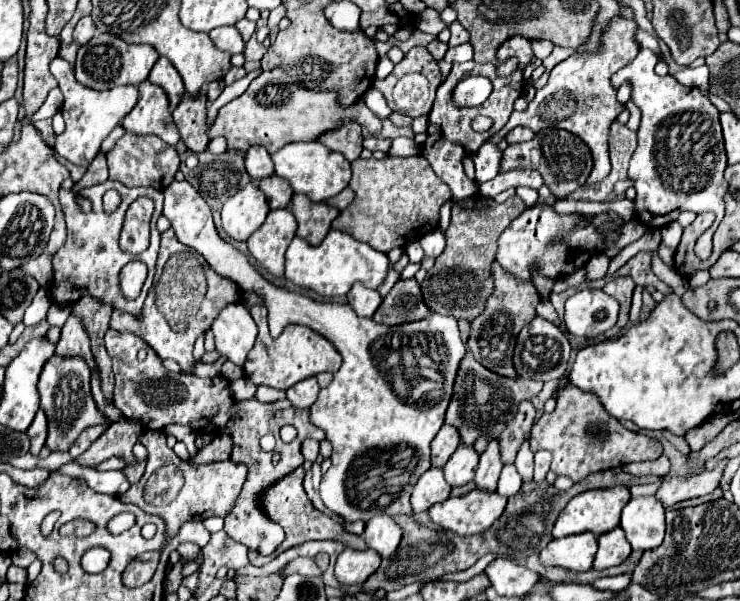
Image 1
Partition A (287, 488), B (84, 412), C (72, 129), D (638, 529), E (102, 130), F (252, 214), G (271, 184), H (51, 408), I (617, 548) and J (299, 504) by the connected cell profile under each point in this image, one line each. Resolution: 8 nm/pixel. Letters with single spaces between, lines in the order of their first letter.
A J
B H
C E
D
F
G
I

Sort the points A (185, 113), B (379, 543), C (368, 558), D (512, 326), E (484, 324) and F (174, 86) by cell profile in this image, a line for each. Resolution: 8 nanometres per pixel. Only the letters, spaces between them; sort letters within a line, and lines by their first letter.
A
B
C
D E
F

